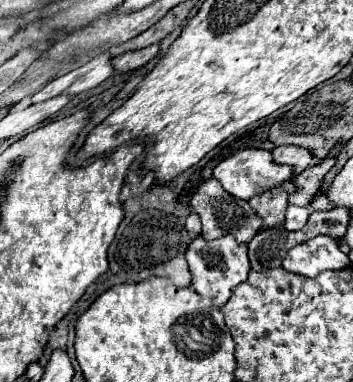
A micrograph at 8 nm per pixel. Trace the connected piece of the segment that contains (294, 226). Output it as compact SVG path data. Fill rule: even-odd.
M288 206L288 212L286 212L286 230L300 230L306 220L310 216L310 210L308 208L300 208L300 206Z

